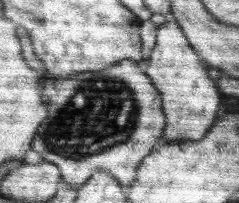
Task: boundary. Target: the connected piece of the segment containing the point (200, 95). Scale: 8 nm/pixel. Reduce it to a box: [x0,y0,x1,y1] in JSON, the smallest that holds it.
[145,19,219,143]

